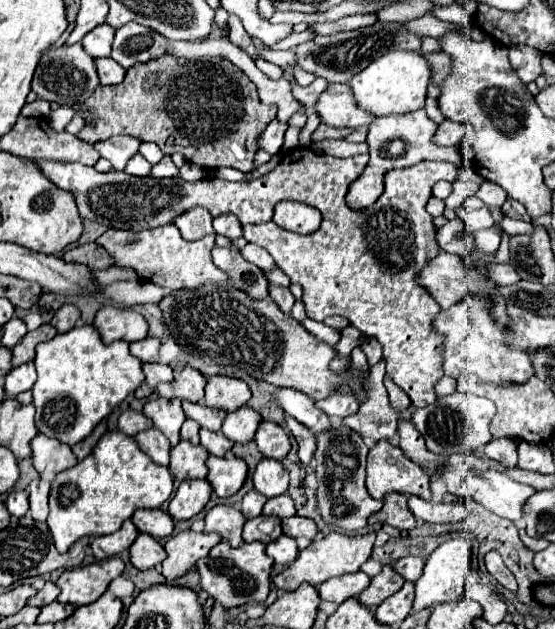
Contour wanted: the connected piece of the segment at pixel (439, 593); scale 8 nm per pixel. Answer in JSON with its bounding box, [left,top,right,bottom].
[412,537,472,611]

